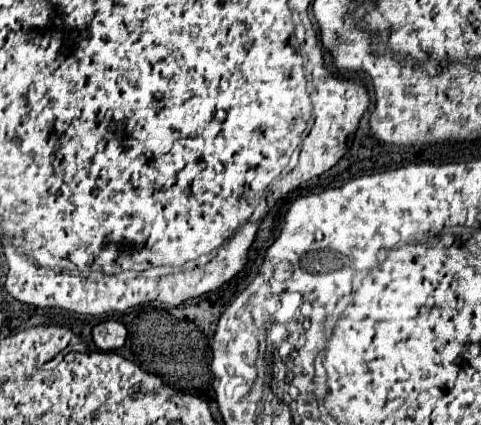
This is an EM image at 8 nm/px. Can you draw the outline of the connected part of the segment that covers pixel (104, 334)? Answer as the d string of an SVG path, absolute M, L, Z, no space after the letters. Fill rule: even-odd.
M105 321L93 327L93 341L103 351L123 347L125 337L127 337L127 329L119 321Z

